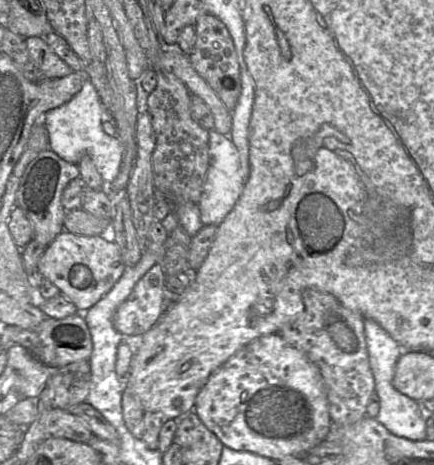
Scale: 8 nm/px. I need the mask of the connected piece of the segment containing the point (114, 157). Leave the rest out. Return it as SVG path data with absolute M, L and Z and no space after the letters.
M89 79L68 102L45 112L43 122L48 133L48 146L62 159L78 164L82 156L88 155L100 173L104 183L111 183L118 175L123 144L118 136L108 135L103 130L105 109L98 93Z

